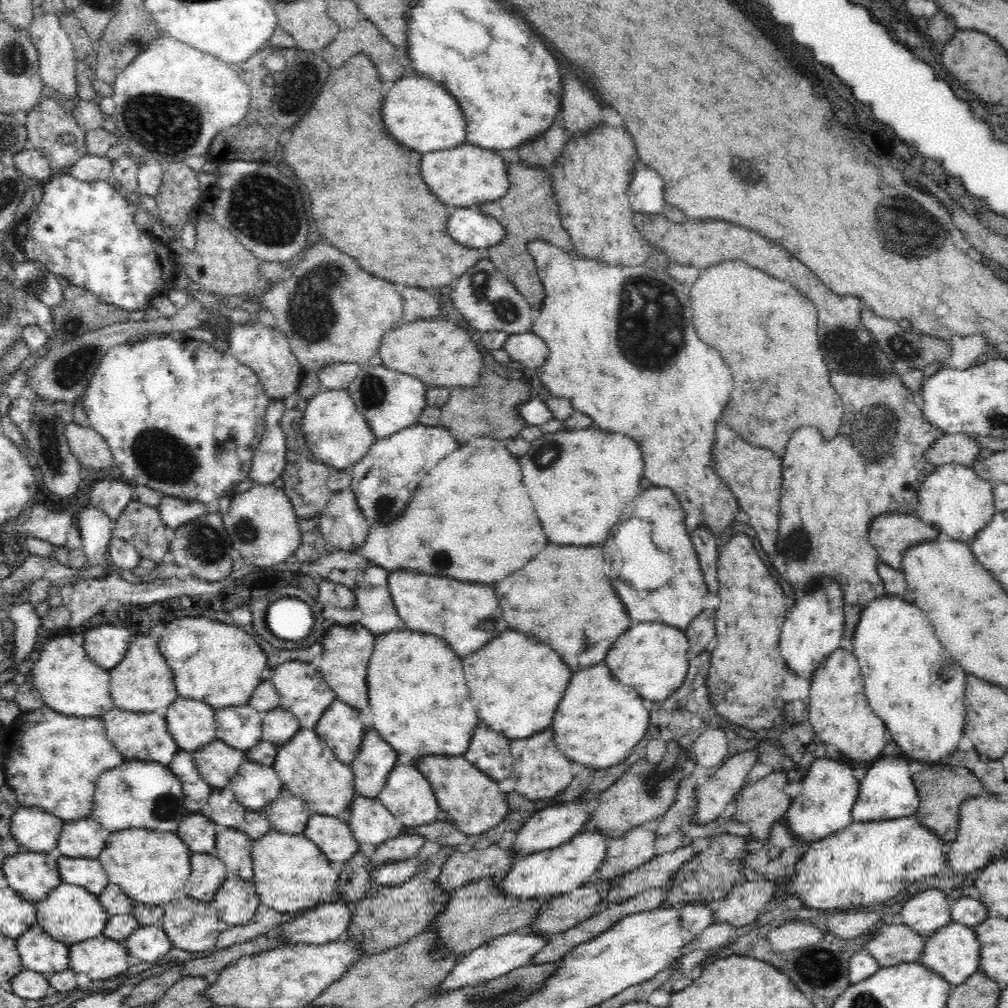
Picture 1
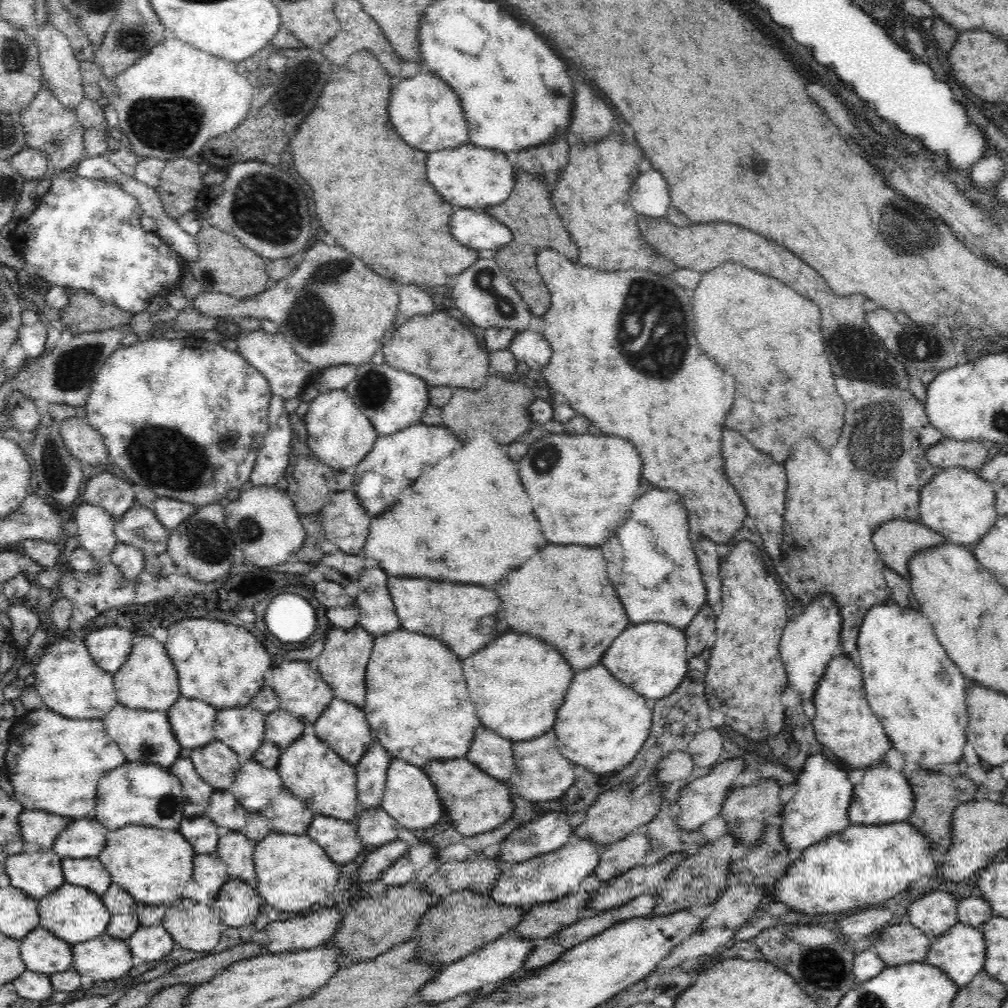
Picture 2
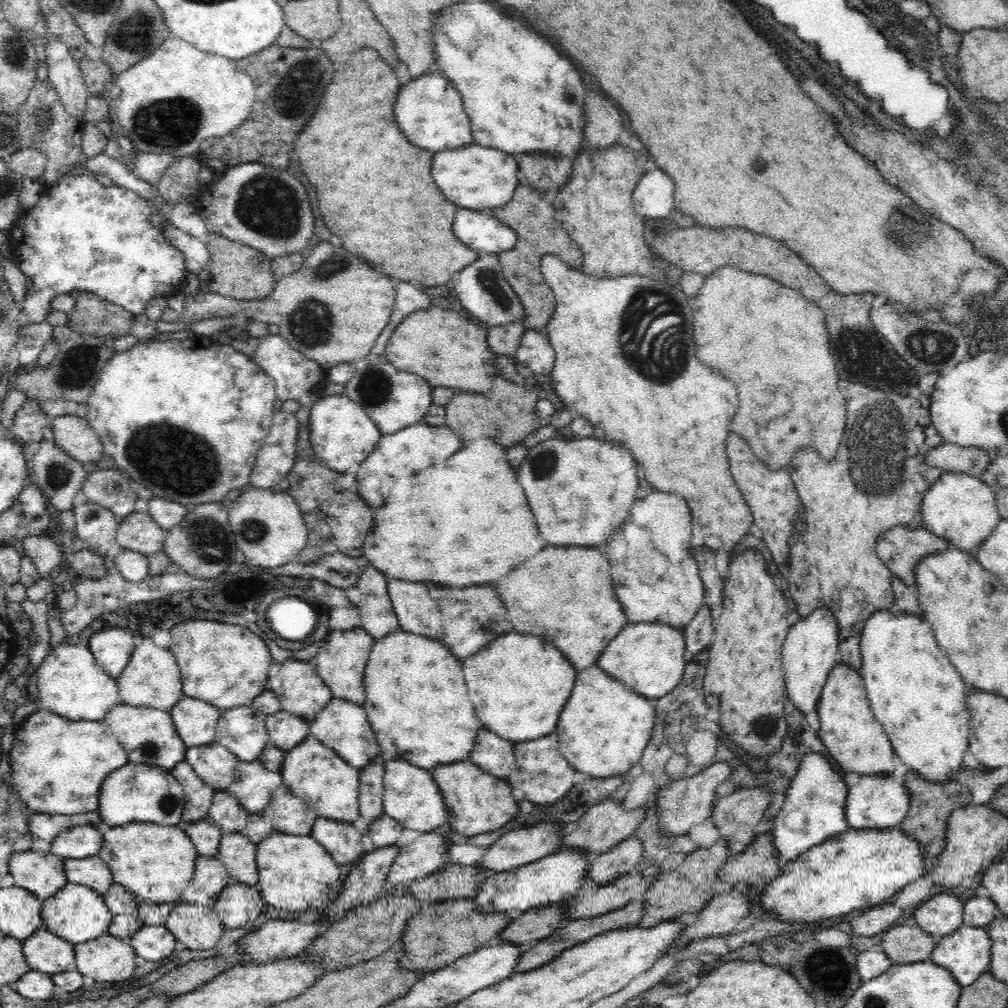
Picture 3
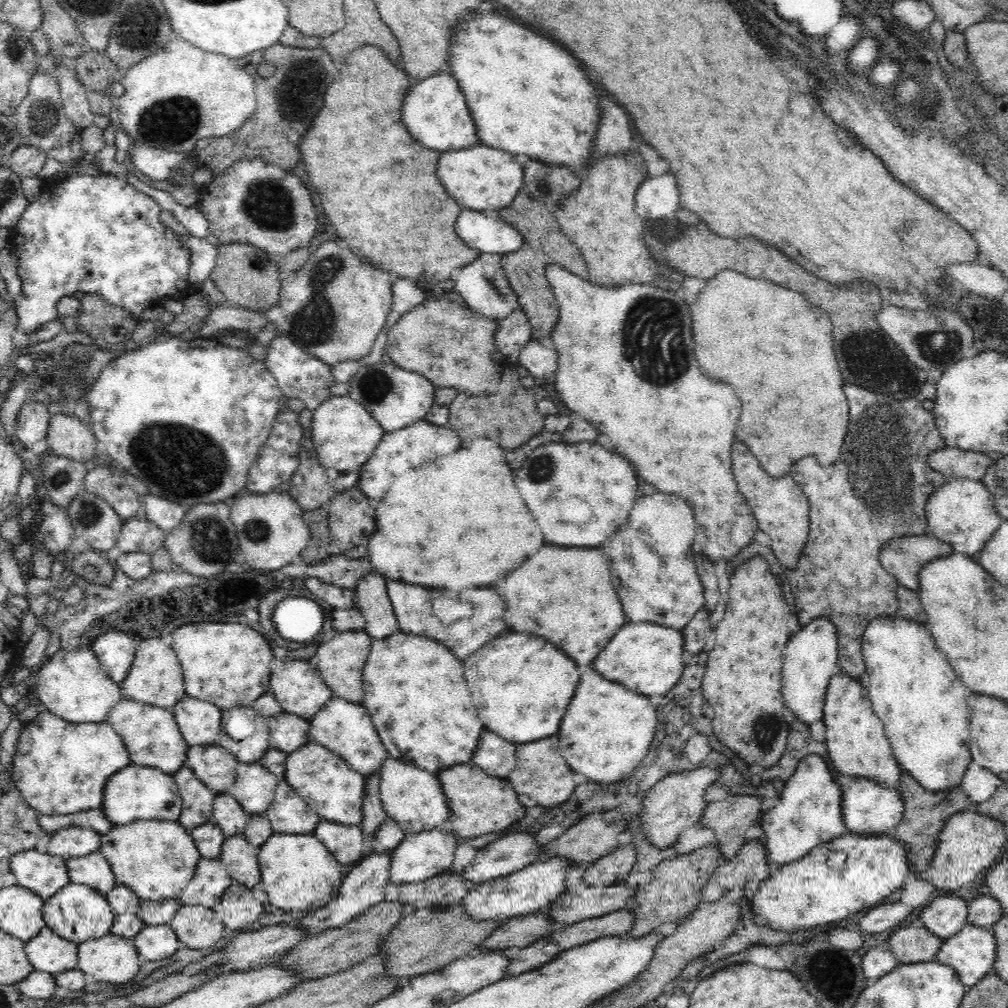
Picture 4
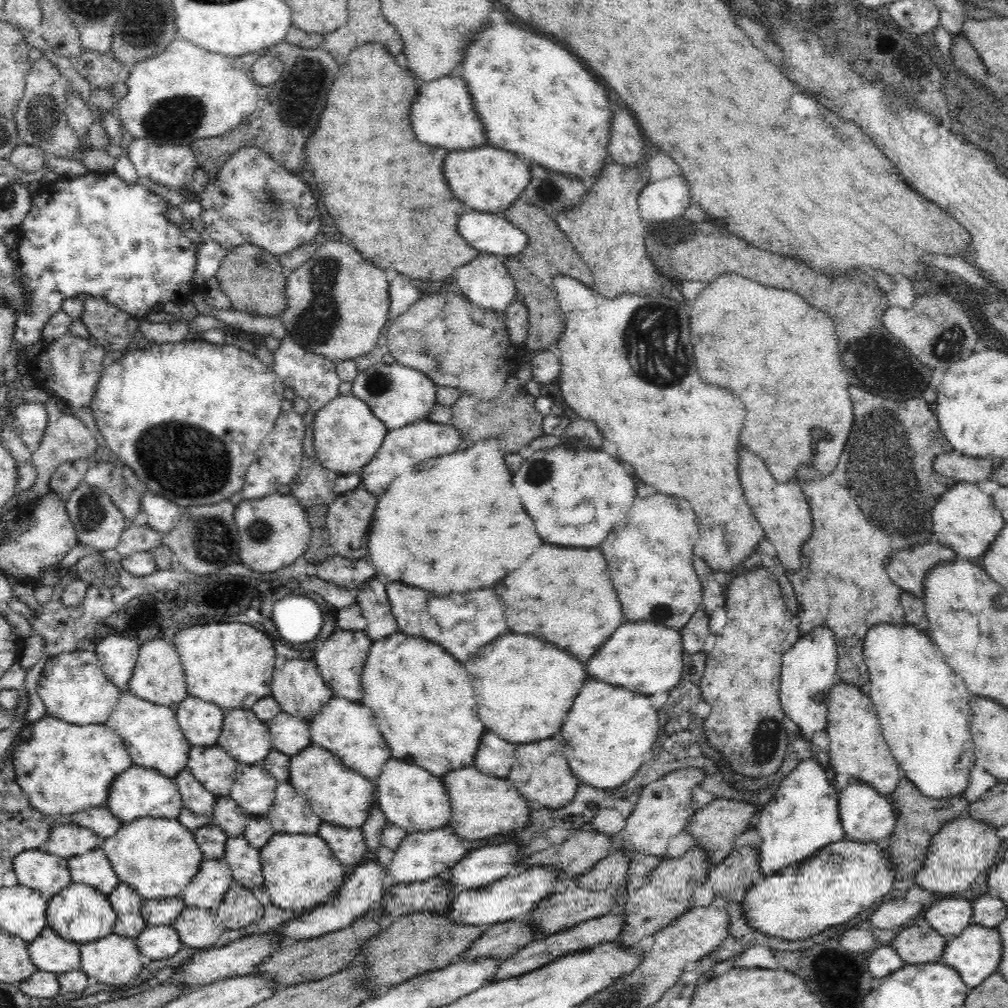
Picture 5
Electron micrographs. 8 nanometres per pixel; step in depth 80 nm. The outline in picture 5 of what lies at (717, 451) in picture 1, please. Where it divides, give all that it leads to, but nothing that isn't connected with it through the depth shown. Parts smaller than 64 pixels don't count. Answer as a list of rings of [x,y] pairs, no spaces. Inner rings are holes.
[[[742,448],[738,474],[746,500],[756,514],[760,526],[765,530],[766,538],[775,546],[777,557],[788,570],[798,570],[801,565],[800,550],[808,537],[812,536],[812,513],[801,486],[795,479],[783,483],[776,480],[756,454],[746,452]]]

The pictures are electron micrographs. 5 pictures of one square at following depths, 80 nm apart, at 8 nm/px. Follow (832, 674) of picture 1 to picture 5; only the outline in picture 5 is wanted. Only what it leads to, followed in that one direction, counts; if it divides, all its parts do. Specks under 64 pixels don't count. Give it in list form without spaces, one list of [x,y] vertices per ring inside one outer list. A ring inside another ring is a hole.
[[[837,680],[830,689],[826,732],[830,738],[829,758],[836,773],[848,774],[857,782],[864,781],[883,796],[892,795],[902,772],[883,738],[876,707],[868,691]]]

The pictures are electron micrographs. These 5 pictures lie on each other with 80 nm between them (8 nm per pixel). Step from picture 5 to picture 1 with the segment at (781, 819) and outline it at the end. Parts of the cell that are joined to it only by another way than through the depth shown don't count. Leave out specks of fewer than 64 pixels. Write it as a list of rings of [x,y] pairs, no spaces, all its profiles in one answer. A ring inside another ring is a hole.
[[[826,758],[817,759],[801,780],[804,788],[793,798],[784,816],[790,831],[798,839],[813,843],[853,823],[852,806],[858,799],[860,789],[860,781],[854,777],[853,764]]]

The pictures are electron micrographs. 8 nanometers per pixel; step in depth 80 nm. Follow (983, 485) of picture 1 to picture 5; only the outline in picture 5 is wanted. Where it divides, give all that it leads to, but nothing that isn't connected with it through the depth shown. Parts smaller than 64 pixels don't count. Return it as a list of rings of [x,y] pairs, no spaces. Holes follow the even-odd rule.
[[[957,481],[955,485],[944,491],[931,508],[931,517],[934,539],[952,549],[958,556],[970,560],[980,558],[1006,524],[993,503],[993,497],[982,492],[976,483],[968,481]]]

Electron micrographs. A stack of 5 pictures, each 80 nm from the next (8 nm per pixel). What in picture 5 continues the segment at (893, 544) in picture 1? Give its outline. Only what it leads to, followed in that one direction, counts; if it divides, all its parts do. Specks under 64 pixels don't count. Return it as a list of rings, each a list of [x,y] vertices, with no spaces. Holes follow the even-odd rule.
[[[930,540],[930,542],[896,551],[888,558],[888,564],[886,564],[886,570],[892,582],[903,591],[921,599],[925,589],[925,574],[928,570],[938,563],[952,560],[955,554],[952,549],[936,540]]]

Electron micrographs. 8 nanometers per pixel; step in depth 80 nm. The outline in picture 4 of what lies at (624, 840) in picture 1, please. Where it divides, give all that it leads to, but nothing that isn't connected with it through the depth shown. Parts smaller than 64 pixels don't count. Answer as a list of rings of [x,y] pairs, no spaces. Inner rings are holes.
[[[634,843],[618,845],[611,853],[592,863],[584,872],[583,880],[593,887],[620,884],[632,873],[636,862]]]

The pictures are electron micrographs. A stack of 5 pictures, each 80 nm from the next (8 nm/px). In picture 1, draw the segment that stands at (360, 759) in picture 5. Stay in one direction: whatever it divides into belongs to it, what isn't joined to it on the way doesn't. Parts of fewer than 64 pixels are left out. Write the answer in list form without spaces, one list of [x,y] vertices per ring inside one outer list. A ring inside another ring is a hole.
[[[338,699],[330,704],[314,730],[342,765],[351,765],[356,759],[366,733],[359,709]]]

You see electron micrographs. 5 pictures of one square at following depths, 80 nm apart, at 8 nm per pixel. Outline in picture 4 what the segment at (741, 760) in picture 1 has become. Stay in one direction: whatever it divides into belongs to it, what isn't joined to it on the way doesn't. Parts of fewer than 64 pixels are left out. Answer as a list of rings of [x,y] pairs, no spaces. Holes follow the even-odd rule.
[[[687,765],[683,772],[672,773],[652,786],[646,796],[644,809],[640,812],[640,817],[642,817],[640,825],[652,846],[660,849],[672,846],[682,830],[700,823],[707,804],[706,792],[720,778],[720,774],[722,772],[716,765],[703,766],[698,769]]]

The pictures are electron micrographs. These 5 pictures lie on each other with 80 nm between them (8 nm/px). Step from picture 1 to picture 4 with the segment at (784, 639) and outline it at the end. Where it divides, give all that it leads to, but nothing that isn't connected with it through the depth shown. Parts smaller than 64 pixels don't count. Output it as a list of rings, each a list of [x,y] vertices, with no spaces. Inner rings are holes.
[[[828,618],[812,620],[808,626],[802,626],[792,640],[788,640],[784,652],[784,680],[782,696],[786,706],[792,710],[791,717],[798,717],[802,723],[810,726],[816,720],[823,720],[823,706],[826,689],[831,676],[838,672],[839,648],[836,626]]]

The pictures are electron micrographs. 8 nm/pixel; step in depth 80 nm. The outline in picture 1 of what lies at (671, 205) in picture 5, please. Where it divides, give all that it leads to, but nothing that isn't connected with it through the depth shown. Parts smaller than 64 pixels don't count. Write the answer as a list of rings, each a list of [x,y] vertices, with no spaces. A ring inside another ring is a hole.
[[[652,168],[635,170],[627,191],[634,211],[652,214],[663,211],[664,180]]]

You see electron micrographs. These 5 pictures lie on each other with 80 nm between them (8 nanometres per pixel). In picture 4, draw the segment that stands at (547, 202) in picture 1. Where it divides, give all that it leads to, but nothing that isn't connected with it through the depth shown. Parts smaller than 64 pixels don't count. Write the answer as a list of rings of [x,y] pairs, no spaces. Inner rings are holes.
[[[520,191],[506,207],[498,209],[504,222],[512,225],[522,236],[523,245],[514,253],[502,254],[502,267],[510,285],[519,298],[519,306],[526,313],[531,324],[531,337],[534,339],[551,336],[551,332],[560,318],[559,304],[554,291],[546,278],[548,264],[558,264],[572,274],[589,280],[588,266],[583,254],[561,230],[556,216],[546,205],[533,199],[526,192]]]

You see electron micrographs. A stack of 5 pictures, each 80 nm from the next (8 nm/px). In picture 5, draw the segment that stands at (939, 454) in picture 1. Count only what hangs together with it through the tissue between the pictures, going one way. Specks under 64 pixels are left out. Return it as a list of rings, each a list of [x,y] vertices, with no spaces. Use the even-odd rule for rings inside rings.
[[[954,450],[934,457],[933,467],[936,472],[956,481],[978,483],[990,478],[992,458],[976,458]]]

